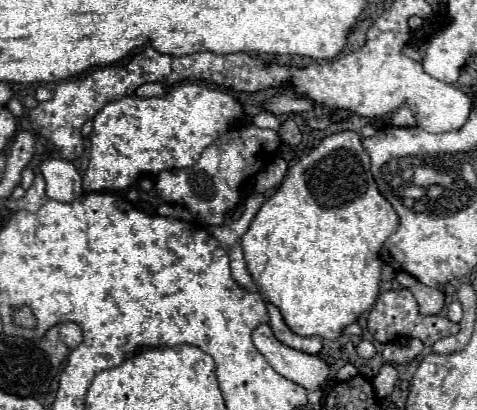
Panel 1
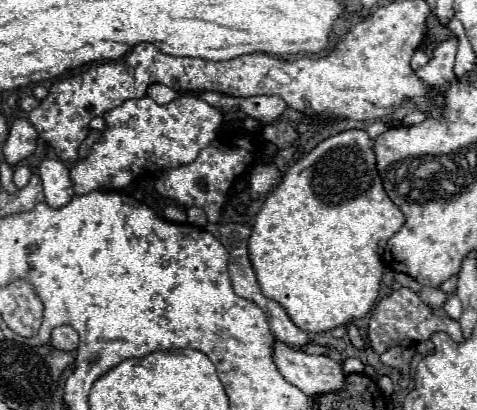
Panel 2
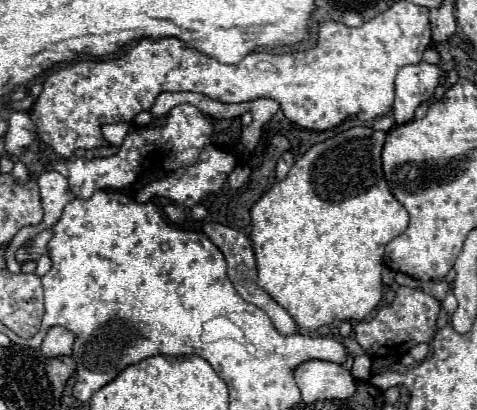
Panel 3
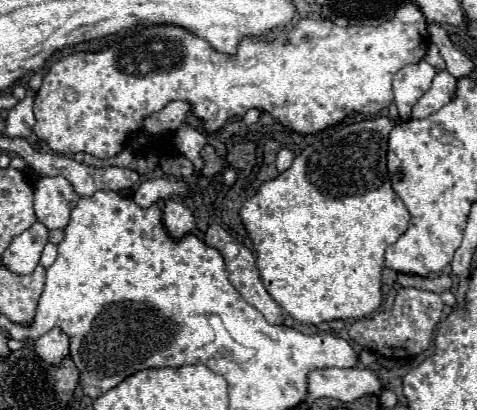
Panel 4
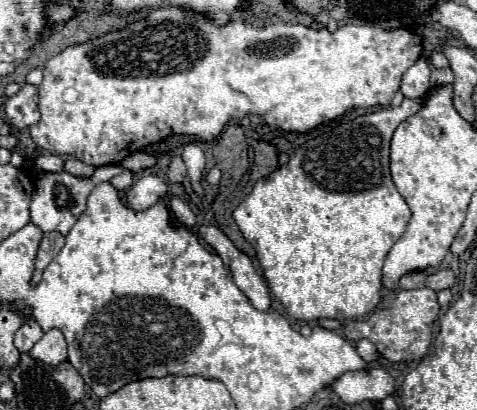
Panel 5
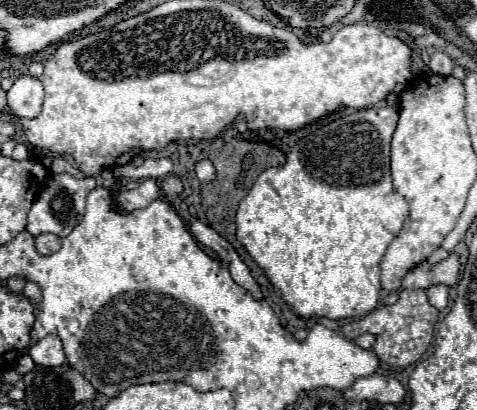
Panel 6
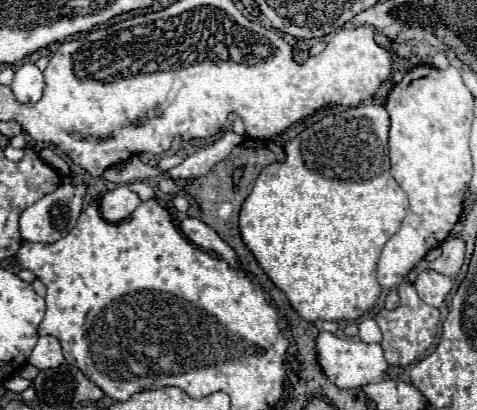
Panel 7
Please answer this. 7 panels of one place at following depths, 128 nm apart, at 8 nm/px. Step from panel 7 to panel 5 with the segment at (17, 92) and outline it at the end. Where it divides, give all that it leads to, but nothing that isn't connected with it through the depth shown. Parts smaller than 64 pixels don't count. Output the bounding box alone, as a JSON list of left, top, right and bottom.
[4,84,40,130]

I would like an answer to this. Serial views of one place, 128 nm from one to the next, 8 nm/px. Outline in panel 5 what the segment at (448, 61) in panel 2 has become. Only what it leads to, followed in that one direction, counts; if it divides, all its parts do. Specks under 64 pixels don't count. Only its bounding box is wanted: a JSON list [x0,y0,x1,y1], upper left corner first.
[400,58,430,98]

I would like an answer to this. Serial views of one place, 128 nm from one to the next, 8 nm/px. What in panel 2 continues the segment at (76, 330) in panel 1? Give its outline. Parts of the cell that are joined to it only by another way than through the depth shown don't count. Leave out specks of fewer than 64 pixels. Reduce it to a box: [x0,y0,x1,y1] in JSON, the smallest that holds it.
[50,326,78,352]

